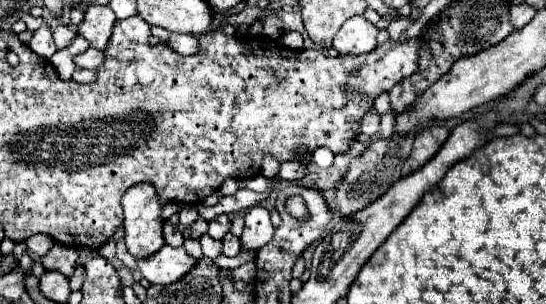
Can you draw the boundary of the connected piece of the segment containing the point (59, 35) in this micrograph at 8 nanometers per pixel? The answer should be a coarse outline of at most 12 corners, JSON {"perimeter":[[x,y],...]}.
{"perimeter":[[56,26],[52,38],[58,48],[66,48],[76,26]]}

